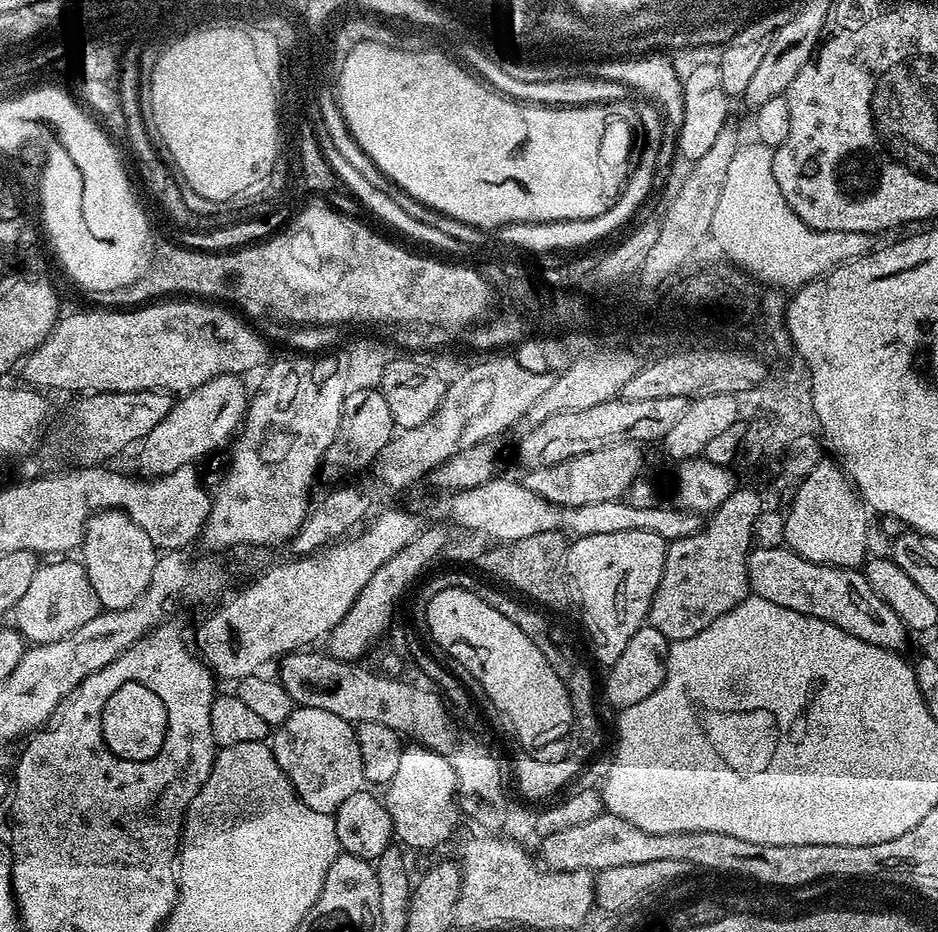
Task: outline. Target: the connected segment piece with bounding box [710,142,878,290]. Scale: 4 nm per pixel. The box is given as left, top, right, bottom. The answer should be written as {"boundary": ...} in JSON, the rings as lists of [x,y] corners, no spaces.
{"boundary":[[[759,142],[741,143],[740,149],[730,158],[730,167],[726,170],[726,183],[718,197],[718,207],[714,210],[710,236],[726,250],[726,254],[744,272],[765,285],[777,290],[795,290],[812,280],[819,280],[828,275],[833,268],[848,264],[877,247],[875,235],[867,232],[847,232],[846,230],[814,230],[790,210],[782,190],[778,190],[778,181],[774,179],[772,165],[773,149]]]}

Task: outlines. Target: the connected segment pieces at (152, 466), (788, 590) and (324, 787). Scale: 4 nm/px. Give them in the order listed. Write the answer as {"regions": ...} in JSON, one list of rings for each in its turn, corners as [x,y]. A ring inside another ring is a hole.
{"regions":[[[[236,374],[212,376],[210,382],[198,386],[192,392],[183,393],[183,395],[173,403],[170,414],[166,414],[166,418],[162,418],[162,422],[158,422],[158,426],[154,426],[154,430],[150,430],[150,434],[144,437],[142,443],[139,445],[139,448],[141,447],[141,470],[139,469],[139,471],[148,478],[165,476],[174,470],[178,470],[178,466],[186,466],[187,464],[200,462],[203,456],[210,455],[215,448],[222,447],[224,443],[227,445],[229,441],[233,439],[237,429],[241,427],[248,410],[250,392],[244,389],[244,384],[240,380],[243,379]]],[[[786,546],[779,548],[753,547],[748,553],[748,587],[751,595],[766,598],[766,602],[775,602],[778,606],[786,606],[786,610],[798,610],[798,614],[806,614],[810,618],[822,618],[838,630],[846,630],[846,634],[854,634],[854,638],[862,638],[862,642],[870,642],[870,646],[885,648],[891,652],[900,652],[903,644],[910,639],[908,627],[882,602],[882,598],[866,582],[860,568],[839,568],[829,564],[810,562]]],[[[293,707],[290,718],[271,733],[270,747],[292,789],[310,810],[331,816],[350,794],[365,787],[355,727],[338,714],[330,714],[330,710]]]]}

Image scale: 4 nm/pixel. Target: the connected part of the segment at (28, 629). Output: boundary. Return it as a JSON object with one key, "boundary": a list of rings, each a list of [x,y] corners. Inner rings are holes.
{"boundary":[[[60,558],[58,562],[39,565],[27,591],[14,607],[12,618],[16,620],[15,627],[29,643],[60,641],[90,622],[102,610],[83,563],[72,559]]]}

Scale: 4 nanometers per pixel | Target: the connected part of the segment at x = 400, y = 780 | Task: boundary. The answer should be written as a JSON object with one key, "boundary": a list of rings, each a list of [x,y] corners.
{"boundary":[[[421,746],[405,747],[390,791],[392,797],[387,797],[386,803],[392,819],[392,830],[395,839],[401,840],[399,843],[405,849],[417,848],[424,852],[427,848],[446,843],[455,834],[456,823],[462,820],[462,813],[457,804],[454,768],[442,754]]]}

